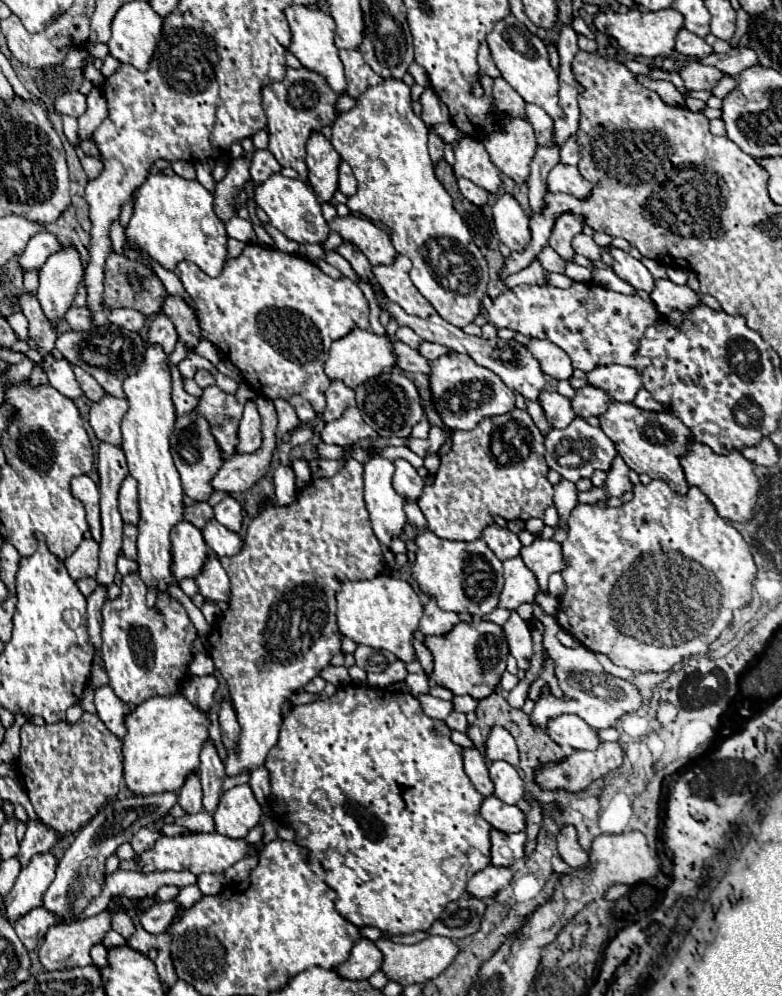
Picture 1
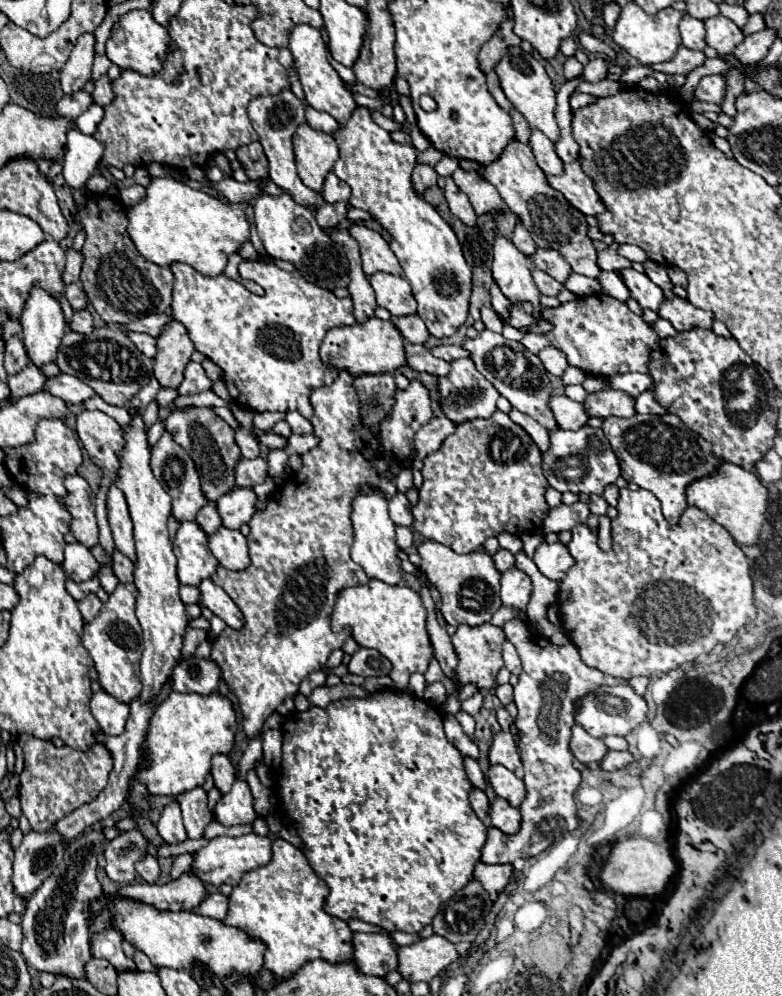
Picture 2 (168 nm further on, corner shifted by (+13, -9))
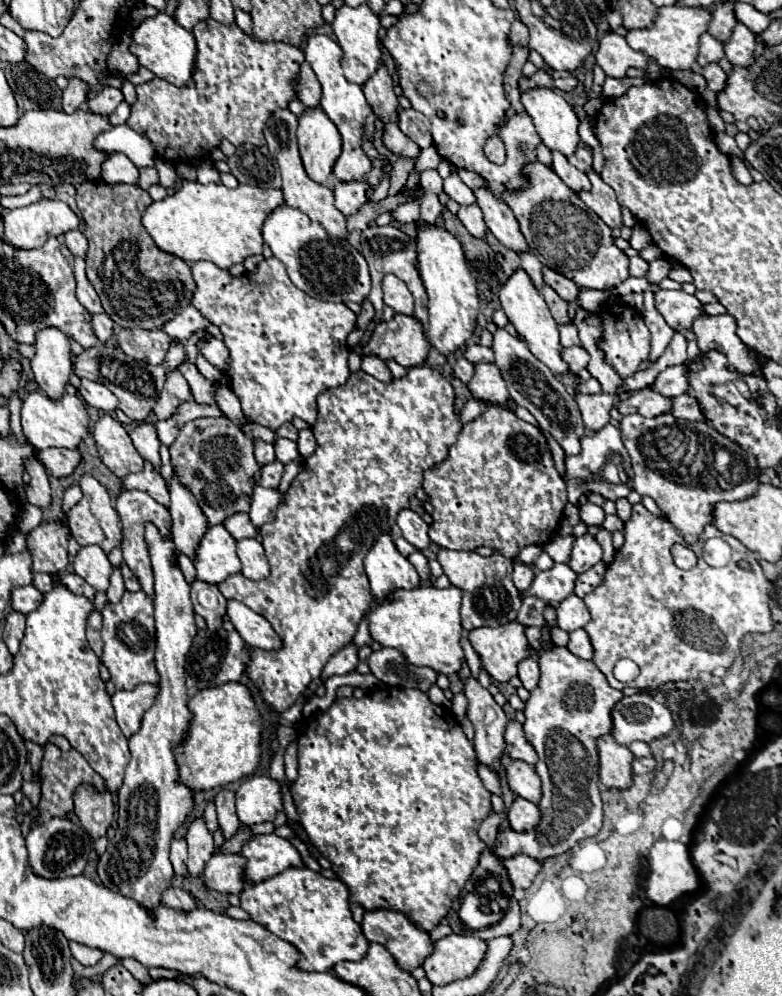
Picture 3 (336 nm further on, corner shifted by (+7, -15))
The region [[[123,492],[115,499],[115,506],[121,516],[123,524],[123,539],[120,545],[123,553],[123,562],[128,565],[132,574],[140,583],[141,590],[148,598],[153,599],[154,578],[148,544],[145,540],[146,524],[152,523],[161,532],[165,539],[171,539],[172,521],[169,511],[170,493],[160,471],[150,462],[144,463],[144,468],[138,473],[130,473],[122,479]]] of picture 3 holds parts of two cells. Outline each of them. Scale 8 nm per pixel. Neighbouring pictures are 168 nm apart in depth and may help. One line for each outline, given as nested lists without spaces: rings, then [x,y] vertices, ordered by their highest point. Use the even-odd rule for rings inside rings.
[[[150,462],[144,463],[144,468],[138,473],[130,473],[122,479],[123,491],[142,490],[159,504],[169,507],[170,493],[165,480],[162,479],[160,471],[156,470]]]
[[[125,490],[114,501],[123,524],[123,539],[120,545],[124,557],[123,562],[128,565],[132,574],[140,583],[141,590],[146,593],[148,598],[153,599],[155,580],[148,544],[145,540],[145,527],[146,524],[152,523],[161,532],[162,537],[171,539],[172,521],[169,507],[159,504],[152,496],[142,492],[142,490]]]

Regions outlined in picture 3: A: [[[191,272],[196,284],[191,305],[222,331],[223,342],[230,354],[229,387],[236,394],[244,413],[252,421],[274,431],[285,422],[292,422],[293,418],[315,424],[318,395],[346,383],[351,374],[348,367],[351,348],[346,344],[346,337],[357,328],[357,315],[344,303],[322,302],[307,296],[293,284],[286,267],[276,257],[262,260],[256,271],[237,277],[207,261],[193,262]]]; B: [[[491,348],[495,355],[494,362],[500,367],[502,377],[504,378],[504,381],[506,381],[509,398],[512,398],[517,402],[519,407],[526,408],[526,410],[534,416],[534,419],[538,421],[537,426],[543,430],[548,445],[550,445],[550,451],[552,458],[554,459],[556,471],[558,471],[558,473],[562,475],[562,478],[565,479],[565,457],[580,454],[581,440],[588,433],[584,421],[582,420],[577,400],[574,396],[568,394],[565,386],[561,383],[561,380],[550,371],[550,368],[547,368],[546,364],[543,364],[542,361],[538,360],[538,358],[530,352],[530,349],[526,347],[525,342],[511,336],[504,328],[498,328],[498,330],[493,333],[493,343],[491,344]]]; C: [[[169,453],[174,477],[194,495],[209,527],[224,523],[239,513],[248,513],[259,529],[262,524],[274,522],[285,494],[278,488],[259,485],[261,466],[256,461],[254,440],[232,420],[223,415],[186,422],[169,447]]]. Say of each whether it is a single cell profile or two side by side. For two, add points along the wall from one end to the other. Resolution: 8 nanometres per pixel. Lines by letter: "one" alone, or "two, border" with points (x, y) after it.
A: one
B: two, border (543, 432), (545, 431), (566, 455)
C: two, border (258, 485), (253, 488), (249, 510), (246, 512)

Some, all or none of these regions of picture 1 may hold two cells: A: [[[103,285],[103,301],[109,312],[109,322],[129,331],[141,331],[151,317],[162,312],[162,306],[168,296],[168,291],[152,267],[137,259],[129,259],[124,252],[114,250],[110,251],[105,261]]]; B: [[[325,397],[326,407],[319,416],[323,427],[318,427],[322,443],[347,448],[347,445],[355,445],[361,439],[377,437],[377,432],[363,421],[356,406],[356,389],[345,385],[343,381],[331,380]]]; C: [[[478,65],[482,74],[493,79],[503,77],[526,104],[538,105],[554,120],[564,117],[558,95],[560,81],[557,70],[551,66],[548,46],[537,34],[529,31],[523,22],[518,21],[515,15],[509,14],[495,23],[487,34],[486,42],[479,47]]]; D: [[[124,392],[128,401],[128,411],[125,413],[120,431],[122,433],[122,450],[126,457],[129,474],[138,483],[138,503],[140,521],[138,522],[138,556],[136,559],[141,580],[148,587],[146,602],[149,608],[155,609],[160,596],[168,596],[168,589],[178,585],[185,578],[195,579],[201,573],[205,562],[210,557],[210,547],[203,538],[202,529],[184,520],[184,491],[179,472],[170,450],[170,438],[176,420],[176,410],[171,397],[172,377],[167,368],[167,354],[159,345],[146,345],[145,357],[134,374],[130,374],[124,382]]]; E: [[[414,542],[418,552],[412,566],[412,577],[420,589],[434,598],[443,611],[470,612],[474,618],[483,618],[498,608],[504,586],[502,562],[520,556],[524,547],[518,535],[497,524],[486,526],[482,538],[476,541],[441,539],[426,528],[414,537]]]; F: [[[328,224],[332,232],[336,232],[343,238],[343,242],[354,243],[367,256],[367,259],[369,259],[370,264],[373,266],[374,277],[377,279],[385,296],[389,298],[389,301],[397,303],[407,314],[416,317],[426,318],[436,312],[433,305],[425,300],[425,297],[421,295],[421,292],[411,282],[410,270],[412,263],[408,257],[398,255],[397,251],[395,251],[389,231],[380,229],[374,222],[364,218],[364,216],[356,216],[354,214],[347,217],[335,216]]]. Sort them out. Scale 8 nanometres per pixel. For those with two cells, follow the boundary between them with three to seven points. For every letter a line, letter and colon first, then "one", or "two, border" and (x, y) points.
A: two, border (108, 310), (118, 307), (134, 308), (150, 317)
B: two, border (355, 406), (349, 406), (336, 419), (323, 421)
C: two, border (486, 41), (493, 59), (500, 76)
D: two, border (183, 520), (169, 534), (172, 560), (170, 568), (173, 576), (178, 581)
E: two, border (482, 537), (488, 548), (502, 561)
F: two, border (397, 254), (390, 264), (376, 264), (373, 266)

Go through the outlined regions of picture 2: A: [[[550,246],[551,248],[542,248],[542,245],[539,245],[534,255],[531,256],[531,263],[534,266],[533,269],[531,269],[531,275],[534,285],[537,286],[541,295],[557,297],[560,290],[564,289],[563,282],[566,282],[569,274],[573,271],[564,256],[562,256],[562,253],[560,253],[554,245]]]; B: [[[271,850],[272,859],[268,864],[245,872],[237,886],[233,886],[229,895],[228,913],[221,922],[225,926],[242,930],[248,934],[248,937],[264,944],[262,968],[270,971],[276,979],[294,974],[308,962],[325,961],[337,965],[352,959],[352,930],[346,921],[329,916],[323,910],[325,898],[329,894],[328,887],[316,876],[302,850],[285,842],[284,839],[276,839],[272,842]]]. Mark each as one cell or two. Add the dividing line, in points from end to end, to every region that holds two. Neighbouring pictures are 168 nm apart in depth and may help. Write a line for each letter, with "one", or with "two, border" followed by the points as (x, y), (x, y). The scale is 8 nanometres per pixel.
A: two, border (534, 267), (543, 269), (562, 283)
B: one

